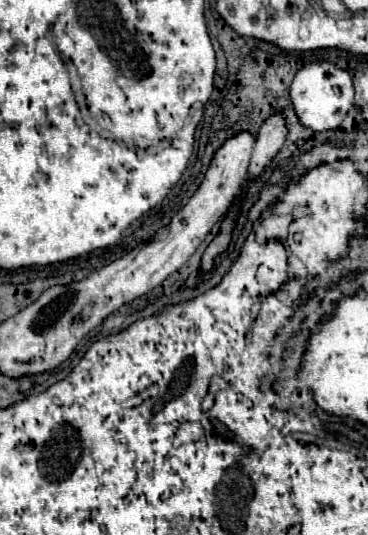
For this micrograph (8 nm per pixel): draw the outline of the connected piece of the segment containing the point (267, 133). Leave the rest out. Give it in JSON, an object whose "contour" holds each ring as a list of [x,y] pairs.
{"contour":[[[282,112],[272,114],[260,126],[260,132],[258,132],[258,138],[254,144],[254,154],[252,154],[250,168],[248,168],[250,178],[256,178],[262,174],[262,170],[272,162],[272,158],[284,146],[286,136],[288,136],[288,128],[286,128],[286,118]]]}

